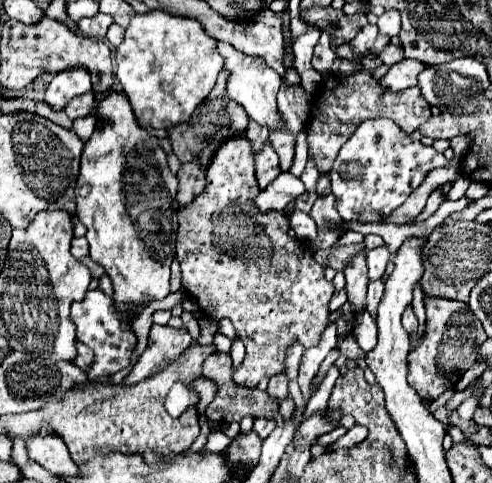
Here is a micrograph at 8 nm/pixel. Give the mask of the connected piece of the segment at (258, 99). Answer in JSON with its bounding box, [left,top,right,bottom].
[217,41,295,171]

